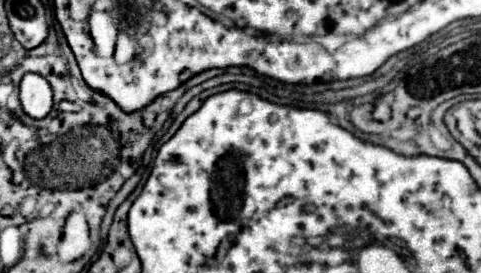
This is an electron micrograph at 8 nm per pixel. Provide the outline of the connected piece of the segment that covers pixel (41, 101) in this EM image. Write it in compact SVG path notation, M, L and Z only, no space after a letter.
M25 74L21 80L21 104L31 118L45 118L53 108L53 90L39 74Z

